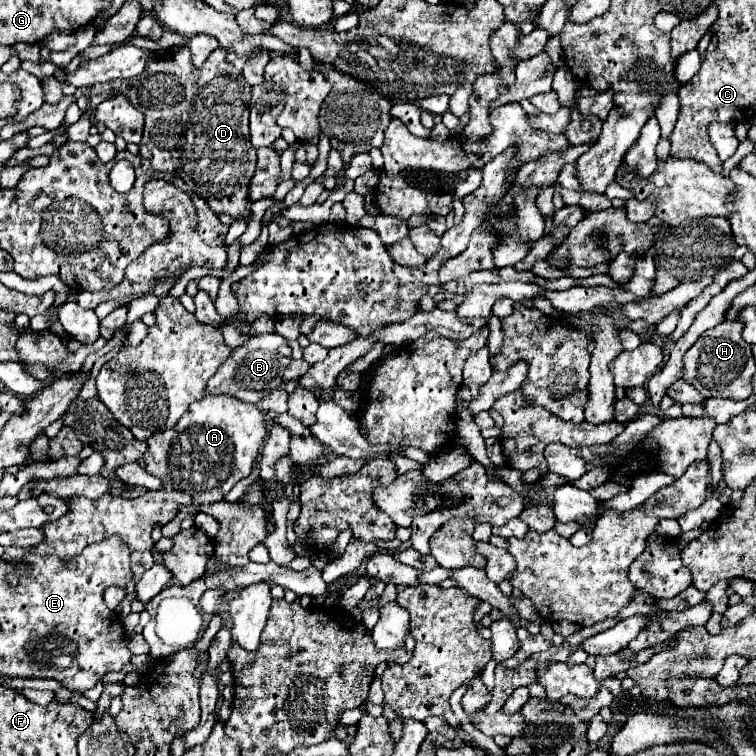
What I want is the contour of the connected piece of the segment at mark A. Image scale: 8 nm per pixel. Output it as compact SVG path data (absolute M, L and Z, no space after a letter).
M204 395L202 401L192 403L186 415L170 429L152 435L148 451L144 453L146 471L164 481L162 491L146 491L136 499L120 499L104 495L100 499L72 497L70 511L54 523L46 523L42 531L46 539L32 549L34 555L58 555L72 559L84 547L102 541L104 537L120 535L132 551L150 549L154 545L150 533L154 523L168 523L178 505L204 505L222 501L222 497L244 477L250 475L254 461L266 439L266 421L258 405L242 403L232 395Z

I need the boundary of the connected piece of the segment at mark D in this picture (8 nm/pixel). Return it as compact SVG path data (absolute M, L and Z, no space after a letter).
M218 47L212 51L210 59L198 69L190 63L190 51L168 51L166 55L152 55L148 59L146 71L134 79L114 79L108 83L96 83L90 89L90 105L98 107L100 101L108 99L110 91L126 95L134 107L144 115L144 137L140 141L140 155L152 163L156 171L178 175L194 193L198 193L216 213L226 213L232 219L246 219L250 215L250 199L246 199L250 189L250 179L256 171L256 149L250 143L248 131L248 103L250 85L246 91L246 81L228 61L226 51Z

